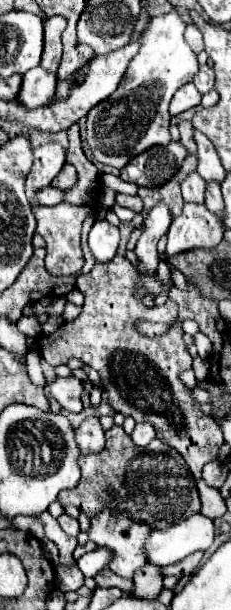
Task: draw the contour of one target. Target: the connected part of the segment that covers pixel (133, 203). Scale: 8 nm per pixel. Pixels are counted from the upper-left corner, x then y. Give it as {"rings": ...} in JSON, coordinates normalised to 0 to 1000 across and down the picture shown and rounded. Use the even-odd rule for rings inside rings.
{"rings":[[[502,318],[502,334],[537,338],[537,341],[563,341],[580,348],[615,348],[623,334],[615,334],[615,325],[589,318],[589,321],[545,321],[545,318]]]}

